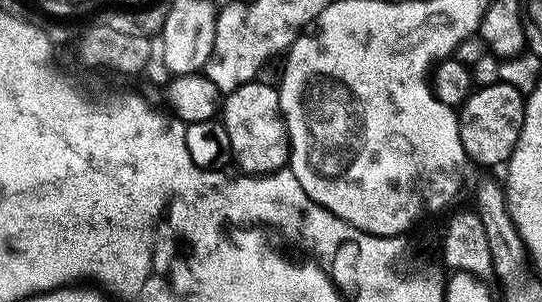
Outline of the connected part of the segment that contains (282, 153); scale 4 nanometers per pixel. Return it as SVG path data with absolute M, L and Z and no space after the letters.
M253 81L227 92L222 99L222 122L230 137L235 166L245 175L272 175L290 163L288 127L280 112L280 93L275 86Z

